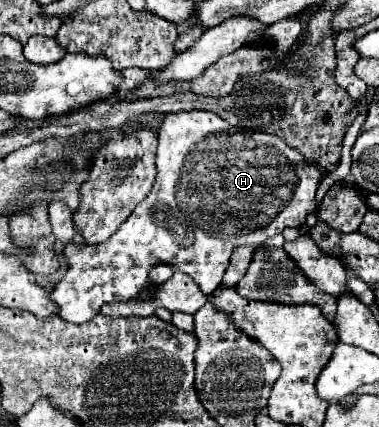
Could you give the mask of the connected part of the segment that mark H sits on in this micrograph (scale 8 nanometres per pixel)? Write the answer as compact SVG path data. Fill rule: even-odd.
M179 111L165 117L157 137L157 179L151 195L135 207L129 219L105 243L67 243L63 247L69 269L51 293L51 301L59 307L63 321L85 323L99 313L103 303L129 301L139 295L145 297L153 287L153 283L147 281L149 267L157 263L175 265L179 271L191 275L201 291L209 295L221 285L229 257L237 247L245 243L265 243L267 237L281 233L285 227L301 227L307 213L315 211L315 191L323 181L321 173L275 135L251 135L247 129L227 125L227 121L213 111Z

